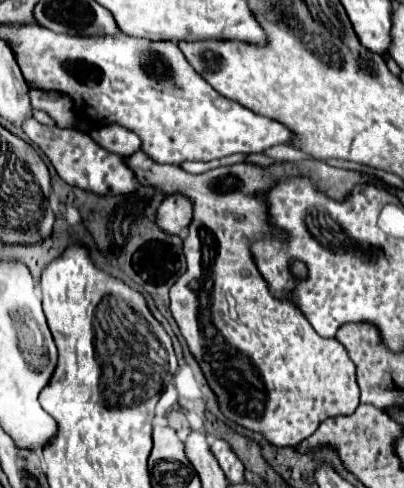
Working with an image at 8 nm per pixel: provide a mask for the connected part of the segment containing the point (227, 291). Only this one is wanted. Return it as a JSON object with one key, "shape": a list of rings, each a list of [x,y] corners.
{"shape":[[[135,152],[125,160],[129,160],[129,166],[133,168],[137,180],[143,186],[157,188],[165,196],[181,194],[189,198],[193,204],[189,236],[183,240],[187,270],[175,280],[175,284],[169,290],[169,310],[189,346],[189,352],[199,362],[211,390],[215,392],[223,416],[235,422],[237,426],[261,434],[271,446],[287,448],[297,446],[301,440],[309,438],[323,420],[353,414],[359,406],[359,388],[355,382],[355,366],[349,360],[345,348],[341,348],[341,344],[337,344],[335,338],[317,336],[311,324],[303,316],[299,316],[299,310],[291,302],[275,300],[269,294],[269,286],[255,268],[249,244],[253,238],[279,234],[265,224],[263,204],[265,188],[269,190],[277,182],[277,178],[307,176],[333,200],[343,200],[355,184],[375,182],[377,178],[351,170],[331,168],[319,160],[271,168],[233,164],[209,170],[205,174],[189,174],[179,166],[159,164],[151,160],[145,152]]]}

